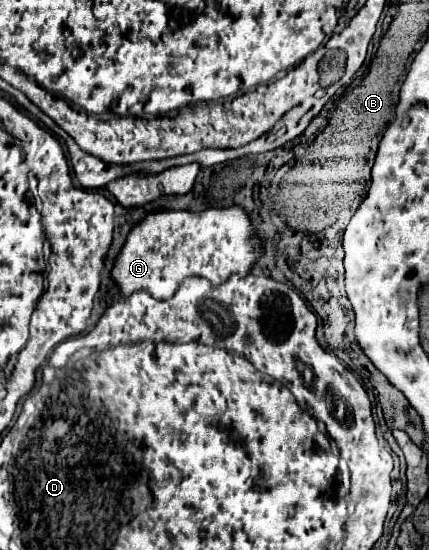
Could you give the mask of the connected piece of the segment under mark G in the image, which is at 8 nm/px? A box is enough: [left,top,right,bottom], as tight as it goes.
[112,207,262,299]

